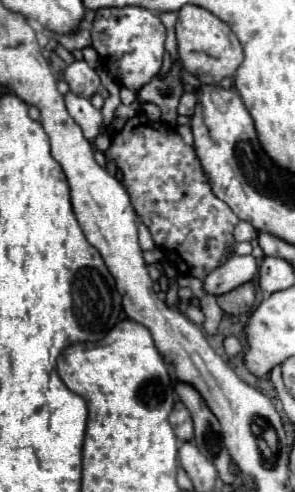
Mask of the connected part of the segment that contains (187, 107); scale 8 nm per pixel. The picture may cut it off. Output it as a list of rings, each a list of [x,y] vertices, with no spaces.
[[[183,94],[181,100],[179,100],[177,112],[185,114],[185,116],[191,116],[193,110],[195,110],[195,94]]]

